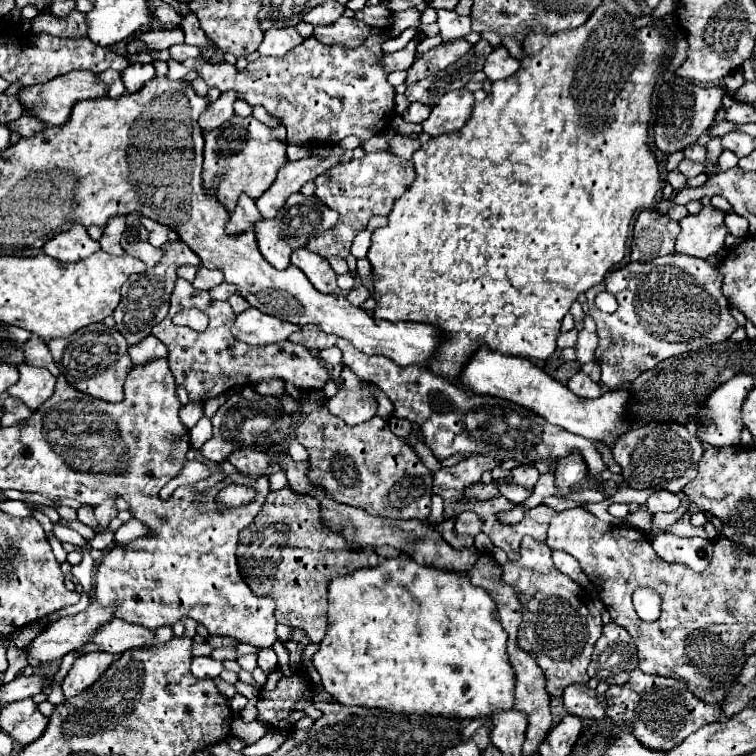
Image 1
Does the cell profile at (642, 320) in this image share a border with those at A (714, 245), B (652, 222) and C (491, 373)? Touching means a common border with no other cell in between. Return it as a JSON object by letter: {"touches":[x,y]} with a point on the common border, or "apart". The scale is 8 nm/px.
{"A":{"touches":[690,255]},"B":{"touches":[653,258]},"C":{"touches":[615,388]}}

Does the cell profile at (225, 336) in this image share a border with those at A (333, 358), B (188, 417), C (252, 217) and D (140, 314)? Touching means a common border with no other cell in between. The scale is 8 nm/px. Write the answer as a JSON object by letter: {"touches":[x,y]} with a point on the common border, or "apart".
{"A":{"touches":[321,361]},"B":{"touches":[196,400]},"C":"apart","D":{"touches":[168,307]}}

